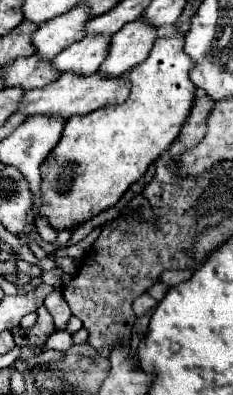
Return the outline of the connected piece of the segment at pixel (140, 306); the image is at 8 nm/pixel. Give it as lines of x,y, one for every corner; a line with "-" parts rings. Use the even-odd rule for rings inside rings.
143,293
135,303
133,303
133,309
135,309
135,315
139,317
139,315
143,315
145,311
149,311
149,309
153,309
157,305
157,301
151,297
151,295
147,295
147,293

